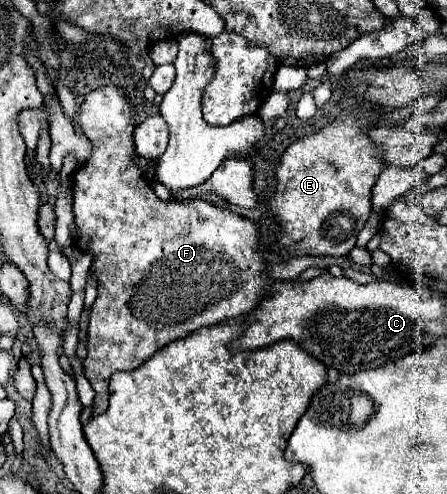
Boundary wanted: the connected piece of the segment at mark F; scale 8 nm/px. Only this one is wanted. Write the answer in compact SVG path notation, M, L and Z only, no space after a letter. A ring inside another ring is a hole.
M106 85L102 89L94 89L86 95L84 103L78 107L78 127L82 131L82 135L86 135L86 139L90 141L92 149L90 149L90 163L84 163L76 169L74 177L72 177L72 197L74 197L74 221L78 225L78 237L74 241L74 245L84 251L84 253L94 253L96 259L92 263L92 269L96 273L98 279L98 297L96 303L92 305L92 313L90 313L90 327L88 327L88 357L84 359L84 373L88 377L88 381L92 383L96 397L94 397L94 415L100 415L108 409L108 377L116 371L130 371L140 367L140 363L144 363L148 357L152 357L158 349L162 349L164 345L182 339L202 327L212 327L212 325L220 325L232 319L240 319L244 315L248 315L262 299L262 291L264 287L270 287L274 283L274 279L270 279L266 275L266 261L262 259L262 253L258 251L258 227L246 219L240 217L228 209L220 209L214 207L206 201L200 199L184 199L184 201L162 201L154 195L152 187L148 185L148 181L144 179L142 171L138 171L138 165L134 163L136 159L136 147L134 147L134 107L130 103L130 99L126 97L124 91L120 91L116 85Z

